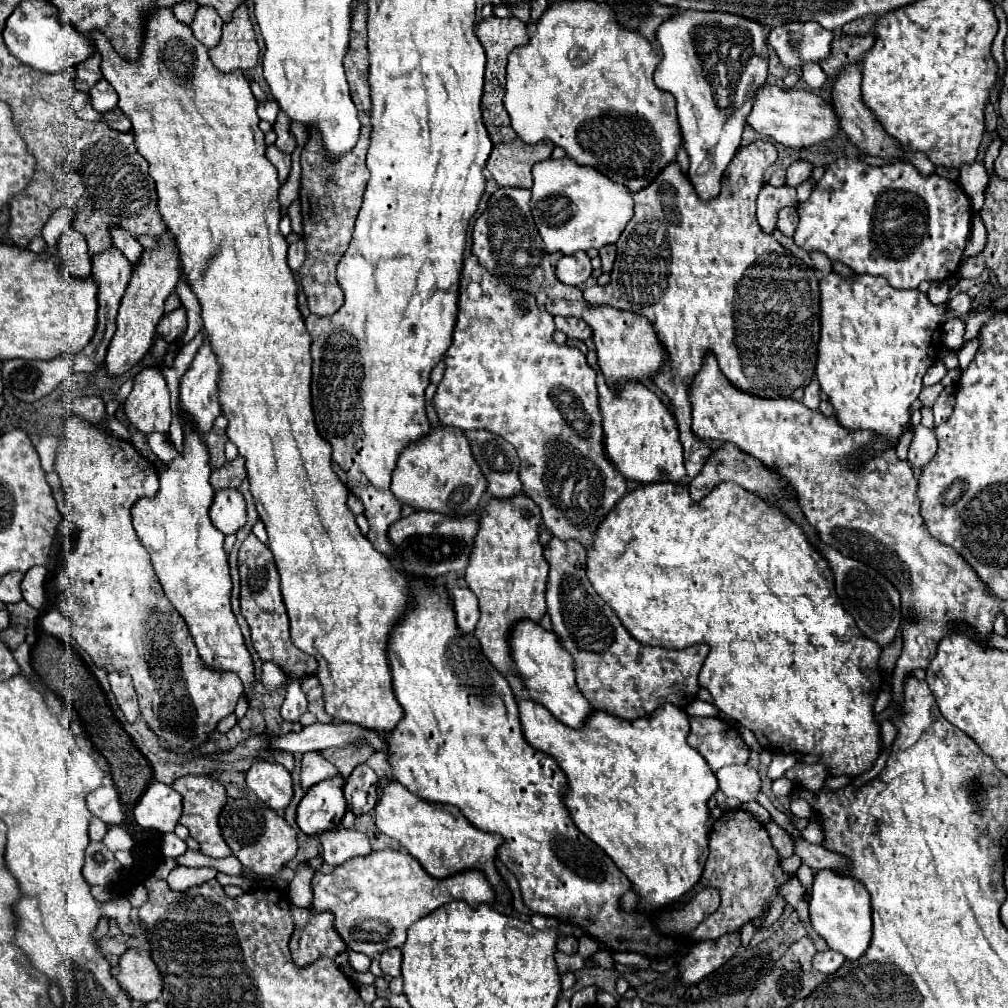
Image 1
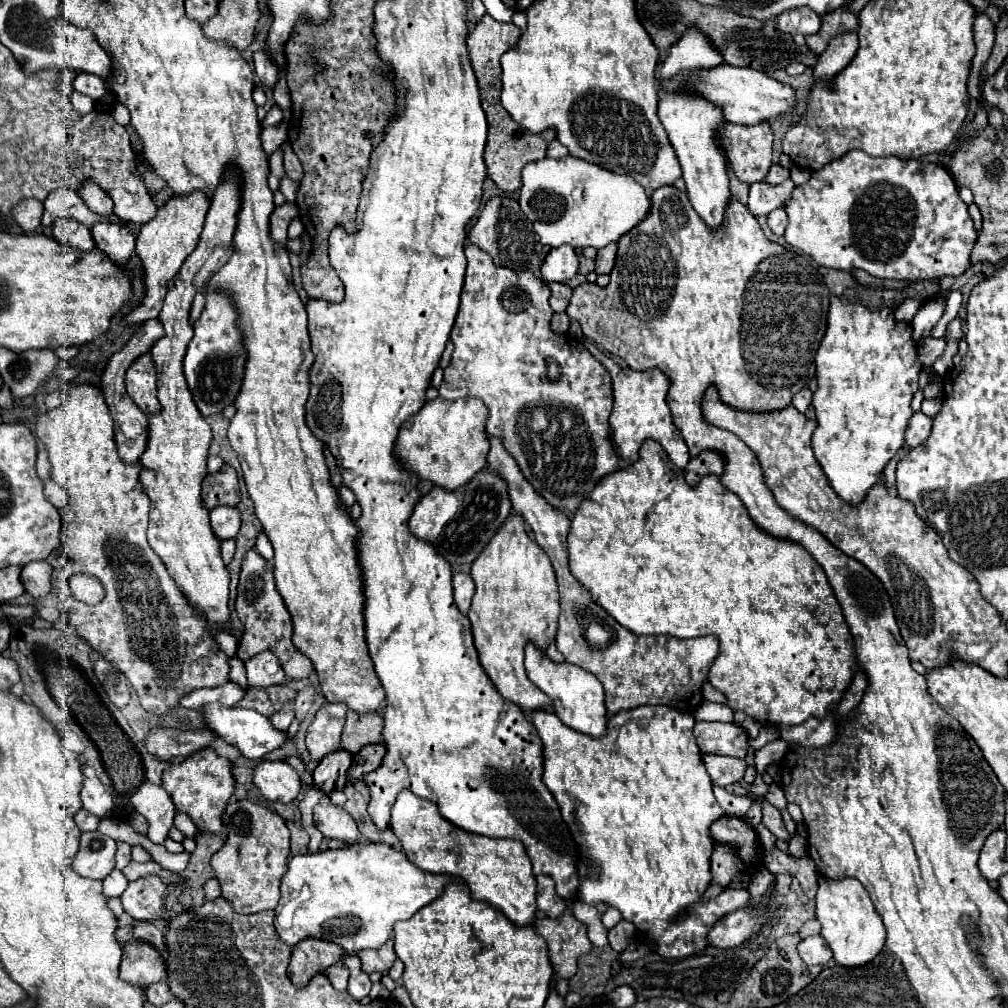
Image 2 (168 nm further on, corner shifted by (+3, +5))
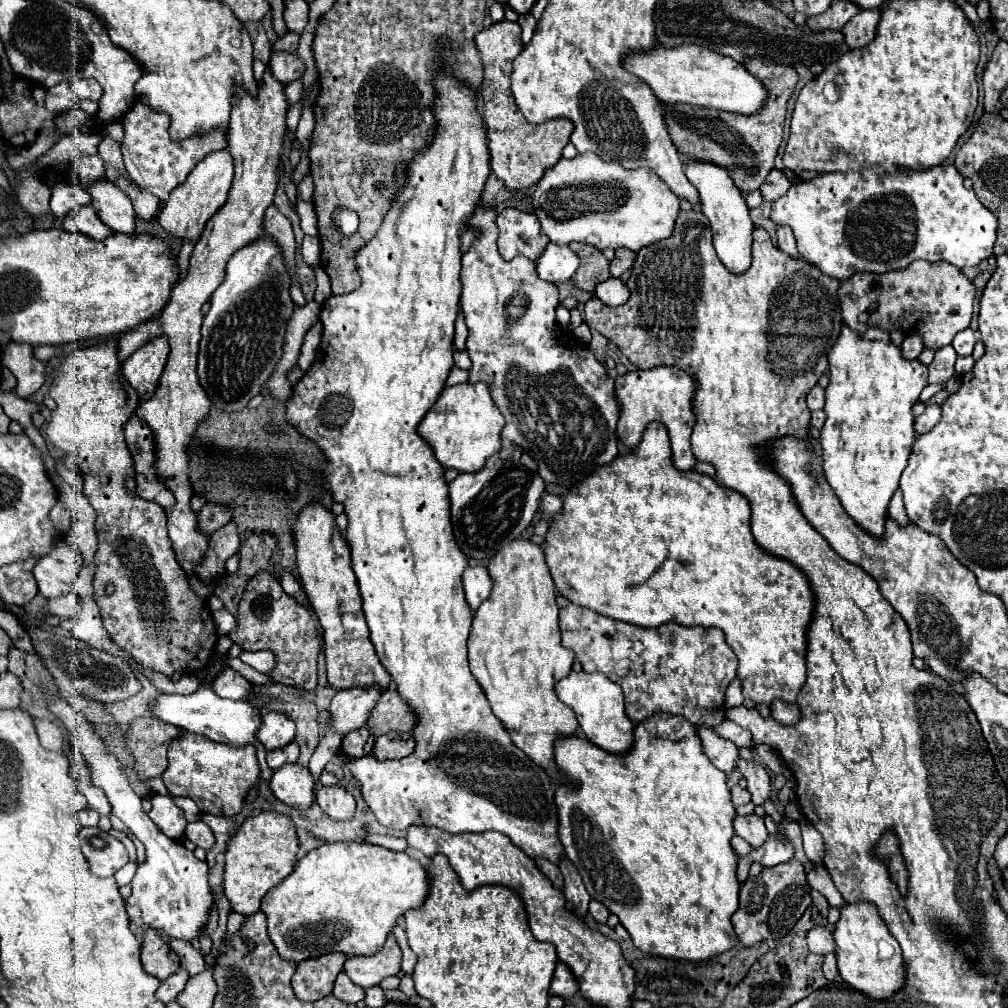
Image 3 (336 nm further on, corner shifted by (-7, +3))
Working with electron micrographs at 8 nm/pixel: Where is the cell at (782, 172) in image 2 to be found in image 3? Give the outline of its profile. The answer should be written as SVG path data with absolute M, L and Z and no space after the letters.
M772 170L766 178L766 182L760 186L760 194L766 202L774 202L778 200L780 196L786 194L786 190L790 188L790 182L788 178L780 172L780 170Z

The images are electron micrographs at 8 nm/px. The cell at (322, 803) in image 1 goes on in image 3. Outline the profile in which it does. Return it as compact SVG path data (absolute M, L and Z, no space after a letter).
M360 728L360 730L352 730L352 734L346 734L342 740L342 754L346 754L348 758L362 758L366 754L372 752L376 736L368 730L368 728Z

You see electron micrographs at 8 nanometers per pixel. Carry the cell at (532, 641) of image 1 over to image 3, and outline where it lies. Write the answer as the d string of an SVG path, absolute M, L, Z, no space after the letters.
M584 670L580 674L570 674L556 684L556 694L574 710L580 722L580 732L586 740L612 754L626 754L630 750L634 742L634 722L624 712L624 696L620 686L610 682L608 676L600 672L588 674Z

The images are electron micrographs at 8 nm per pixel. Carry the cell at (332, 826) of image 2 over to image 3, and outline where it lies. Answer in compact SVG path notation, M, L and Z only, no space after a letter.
M340 782L332 786L318 786L316 802L334 820L350 820L356 808L354 796Z

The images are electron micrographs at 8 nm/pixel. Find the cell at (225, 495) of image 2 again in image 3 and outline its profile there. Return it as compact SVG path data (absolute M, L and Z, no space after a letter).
M206 504L200 512L198 512L198 530L204 532L206 536L214 534L216 530L220 530L222 526L226 526L230 522L230 512L220 506L220 504Z

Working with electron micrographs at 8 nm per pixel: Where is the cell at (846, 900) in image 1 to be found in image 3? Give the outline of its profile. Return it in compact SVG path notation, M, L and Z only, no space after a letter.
M868 902L848 904L840 908L842 916L834 928L834 940L836 940L836 956L838 956L838 972L842 980L852 986L854 990L860 990L862 994L868 994L872 1000L888 1000L904 986L906 970L904 970L904 958L902 948L896 942L896 938L888 932L886 922L880 918L874 904L868 906Z

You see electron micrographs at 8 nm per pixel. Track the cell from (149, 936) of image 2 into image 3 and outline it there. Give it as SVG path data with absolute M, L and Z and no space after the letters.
M172 940L172 948L174 952L178 954L180 958L180 964L184 970L188 970L190 976L196 976L200 972L206 970L206 964L204 964L204 958L200 954L198 948L194 948L190 942L184 942L184 940Z

